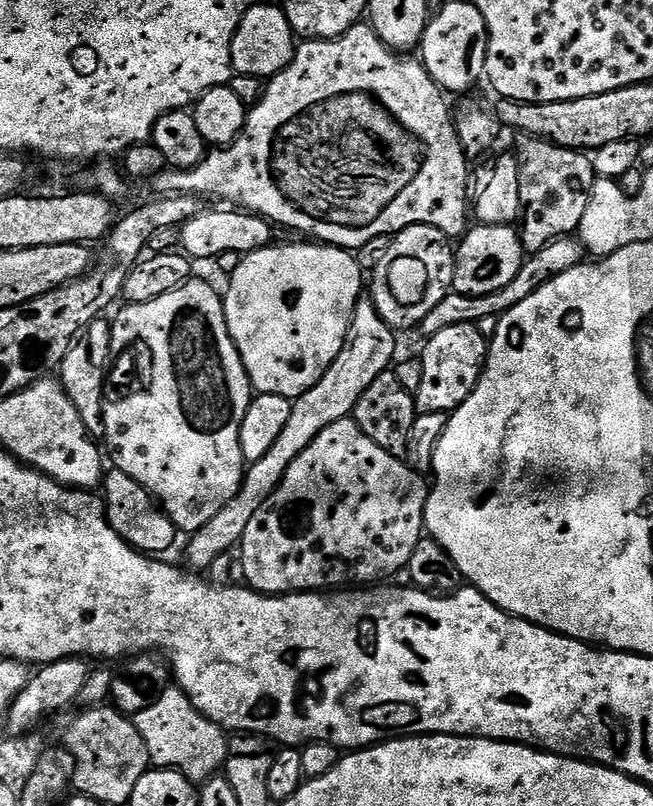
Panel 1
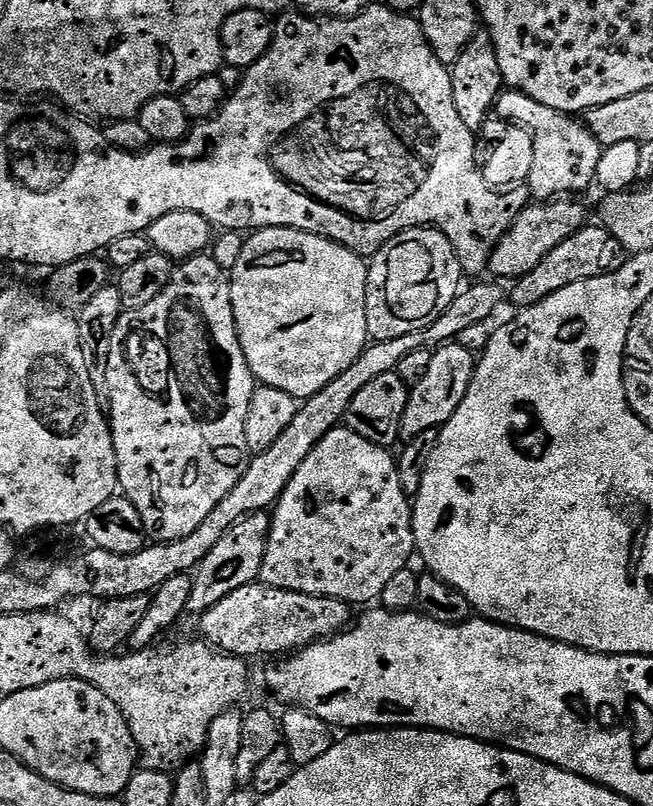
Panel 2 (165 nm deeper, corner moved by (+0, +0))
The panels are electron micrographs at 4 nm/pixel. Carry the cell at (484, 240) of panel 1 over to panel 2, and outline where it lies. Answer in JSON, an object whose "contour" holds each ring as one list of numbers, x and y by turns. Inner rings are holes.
{"contour":[[555,198,547,202,532,202,528,207,523,208,518,214,518,218,510,226,510,230,498,242,498,246,492,252,488,260,487,271,493,277,512,276,519,278,525,276,554,246,561,242,566,242,577,230,585,227,584,208,576,198]]}

